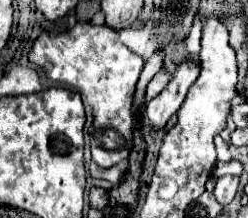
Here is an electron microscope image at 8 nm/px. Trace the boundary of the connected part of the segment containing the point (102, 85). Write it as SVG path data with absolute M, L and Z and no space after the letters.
M77 23L59 35L41 33L29 51L29 61L41 67L47 79L71 85L87 99L93 111L93 129L89 135L93 161L103 169L125 161L133 147L131 107L145 61L119 41L119 33L107 25L95 27L91 23Z

